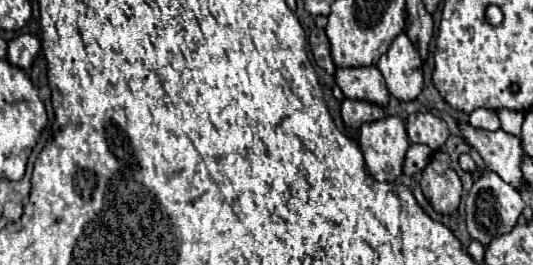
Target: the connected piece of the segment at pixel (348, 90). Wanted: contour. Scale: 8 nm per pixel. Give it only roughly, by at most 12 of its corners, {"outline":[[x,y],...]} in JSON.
{"outline":[[372,67],[336,71],[346,99],[388,105],[382,73]]}

